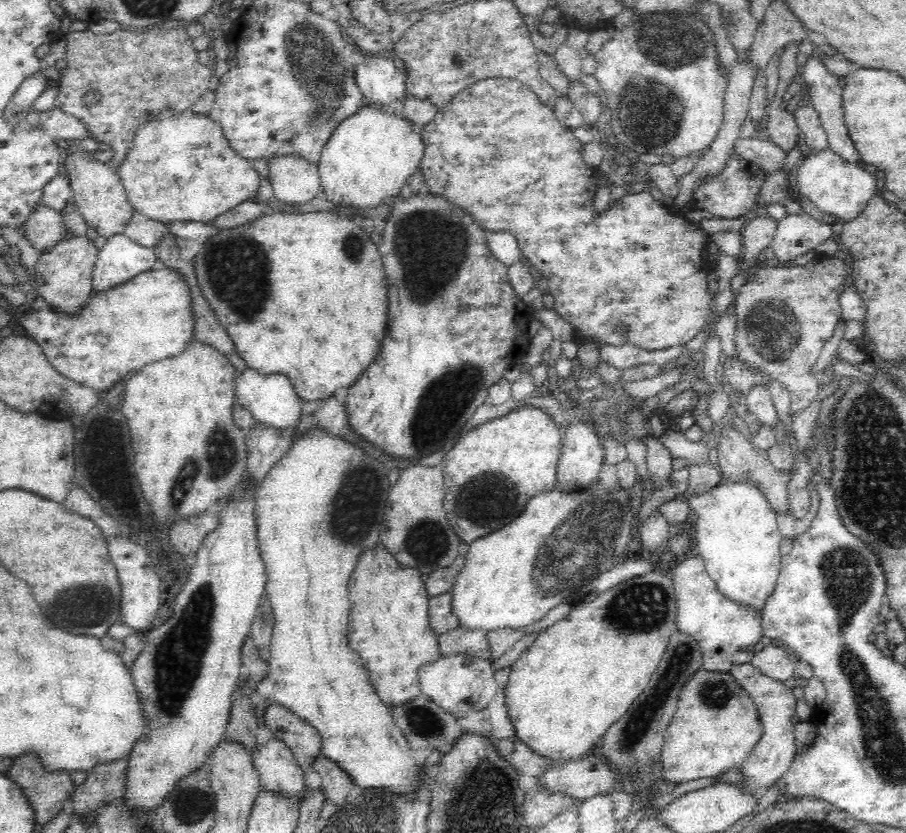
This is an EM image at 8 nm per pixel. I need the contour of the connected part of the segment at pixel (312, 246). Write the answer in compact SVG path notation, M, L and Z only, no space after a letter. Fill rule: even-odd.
M270 210L270 214L262 214L254 222L243 223L228 228L218 229L216 236L210 236L202 248L193 256L193 266L202 294L216 313L220 324L228 331L238 355L245 360L248 367L269 375L274 373L285 374L292 381L294 390L303 401L322 400L332 396L340 387L349 386L358 378L358 375L372 362L376 356L378 344L383 340L386 332L386 284L384 284L384 270L380 264L380 255L377 249L376 238L368 236L362 230L358 220L338 214L338 212L284 212L284 210ZM258 296L268 296L264 302L264 312L258 316L248 316L246 300L258 300Z

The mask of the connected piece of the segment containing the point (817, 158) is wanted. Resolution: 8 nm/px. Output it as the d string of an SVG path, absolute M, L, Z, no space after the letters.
M830 148L822 152L811 152L802 159L802 164L796 169L794 184L797 194L807 196L816 207L818 215L829 215L831 220L846 223L857 218L871 202L871 198L879 193L882 175L859 165L846 162Z

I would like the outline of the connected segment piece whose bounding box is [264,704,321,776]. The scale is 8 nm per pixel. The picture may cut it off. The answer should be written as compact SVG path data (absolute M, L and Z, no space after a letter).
M271 705L265 710L266 729L276 737L280 737L294 754L298 766L302 769L303 776L308 776L314 770L316 758L321 756L321 736L306 720L298 718L294 712L287 710L282 705Z

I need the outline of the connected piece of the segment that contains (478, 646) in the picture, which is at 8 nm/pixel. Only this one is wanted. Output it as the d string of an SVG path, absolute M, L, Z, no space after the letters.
M458 627L438 635L438 649L443 656L450 654L472 654L490 660L487 632L474 628Z

